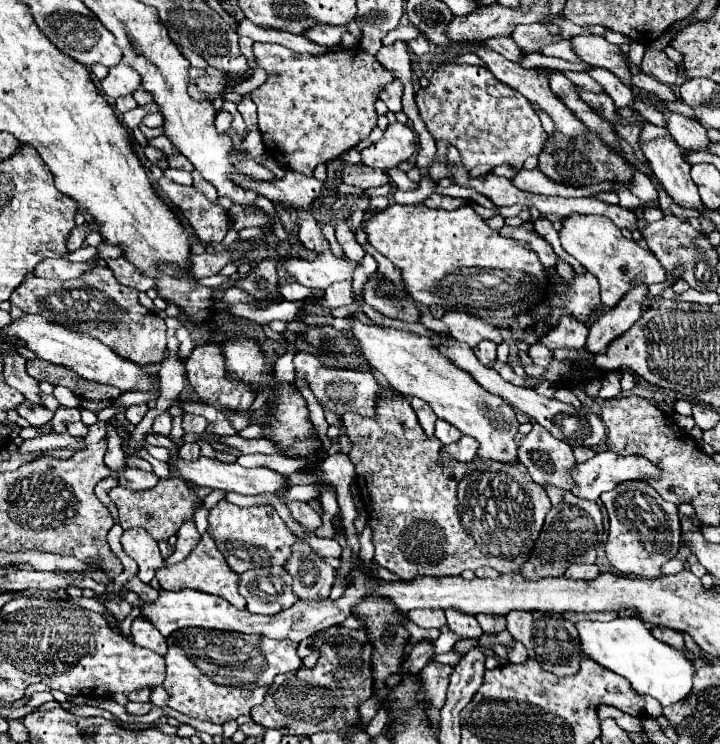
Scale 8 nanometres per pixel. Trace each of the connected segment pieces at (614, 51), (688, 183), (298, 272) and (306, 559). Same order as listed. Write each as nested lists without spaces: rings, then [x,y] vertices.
[[[575,36],[571,40],[571,48],[587,64],[611,70],[615,76],[621,78],[623,84],[629,86],[633,74],[629,72],[619,46],[609,44],[603,36]]]
[[[655,138],[649,142],[639,140],[641,152],[647,158],[653,174],[665,186],[667,194],[679,204],[687,208],[701,210],[701,198],[697,186],[689,176],[691,164],[685,162],[679,146],[671,138]]]
[[[325,252],[317,256],[315,260],[289,256],[283,262],[283,268],[295,282],[307,288],[323,288],[323,290],[329,288],[333,282],[351,280],[355,266],[357,262],[347,260],[347,258],[335,258],[331,252]]]
[[[299,540],[295,554],[287,560],[287,572],[291,574],[293,594],[299,600],[327,600],[335,582],[335,568],[325,564],[305,540]]]

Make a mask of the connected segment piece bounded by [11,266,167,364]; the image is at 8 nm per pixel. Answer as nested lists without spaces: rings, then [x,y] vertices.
[[[97,266],[91,272],[65,282],[37,276],[27,278],[13,290],[11,304],[27,314],[39,314],[49,322],[59,322],[61,326],[71,326],[73,330],[89,334],[131,362],[161,362],[167,344],[167,326],[139,304],[137,294],[137,290],[119,286],[109,268]]]

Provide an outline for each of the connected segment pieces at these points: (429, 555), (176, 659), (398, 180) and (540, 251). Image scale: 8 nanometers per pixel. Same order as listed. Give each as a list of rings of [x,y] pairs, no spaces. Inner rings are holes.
[[[369,368],[369,372],[375,376],[375,380],[379,382],[381,386],[381,392],[379,392],[379,398],[377,398],[377,406],[375,406],[375,416],[361,416],[361,414],[355,414],[355,412],[345,412],[343,414],[343,424],[347,426],[347,436],[351,438],[353,442],[353,448],[351,448],[351,462],[355,464],[355,470],[357,470],[357,486],[359,486],[359,492],[361,492],[361,500],[365,502],[365,508],[367,508],[367,514],[369,514],[369,526],[373,530],[373,546],[375,546],[375,562],[391,572],[395,572],[401,580],[413,580],[417,576],[459,576],[463,570],[475,570],[475,568],[481,568],[481,566],[491,566],[495,568],[497,572],[505,574],[505,572],[519,572],[521,566],[529,560],[529,554],[539,538],[539,532],[543,528],[543,520],[551,508],[551,502],[545,494],[545,490],[535,484],[531,480],[531,476],[527,474],[525,466],[521,462],[495,462],[495,460],[483,460],[483,458],[475,458],[471,462],[457,462],[457,460],[451,460],[451,462],[445,462],[441,464],[441,448],[443,444],[435,438],[435,436],[427,436],[423,432],[423,428],[419,426],[419,420],[409,404],[409,400],[405,396],[399,396],[397,390],[393,390],[393,386],[389,386],[387,378],[383,374],[379,374],[377,370]],[[463,482],[465,486],[465,492],[463,492],[463,502],[459,502],[457,498],[457,492],[459,492],[459,484]],[[417,526],[417,532],[415,534],[407,534],[407,530],[415,528]]]
[[[179,630],[171,634],[171,638],[167,638],[167,646],[169,646],[165,654],[167,676],[163,680],[163,688],[169,694],[167,706],[175,708],[183,716],[213,724],[225,724],[241,714],[249,714],[251,708],[259,706],[265,700],[265,694],[277,674],[297,672],[301,668],[301,658],[297,656],[297,642],[289,638],[273,640],[267,636],[249,636],[219,630]]]
[[[397,167],[389,169],[388,175],[398,189],[411,191],[418,187],[418,183],[410,180],[406,172],[399,170]]]
[[[505,224],[498,232],[505,237],[529,242],[531,248],[537,252],[537,256],[539,256],[539,260],[541,260],[541,264],[545,268],[557,268],[557,254],[553,252],[551,244],[535,230],[529,231],[523,227],[512,227]]]

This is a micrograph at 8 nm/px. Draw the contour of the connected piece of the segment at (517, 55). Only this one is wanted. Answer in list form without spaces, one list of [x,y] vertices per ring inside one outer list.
[[[491,38],[485,44],[491,46],[495,52],[499,52],[501,56],[505,56],[511,62],[521,62],[521,58],[525,56],[525,52],[513,42],[513,38]]]

